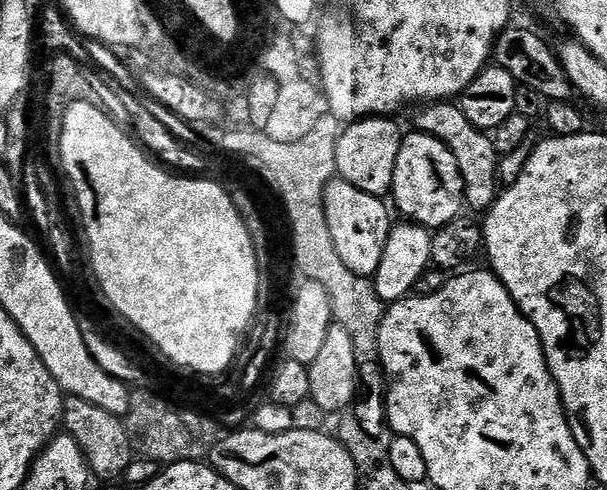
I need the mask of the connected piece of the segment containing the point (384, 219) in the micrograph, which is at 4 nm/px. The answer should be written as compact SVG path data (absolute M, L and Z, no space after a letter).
M334 178L325 185L322 200L327 230L331 230L331 242L335 242L335 251L343 266L356 276L373 277L379 270L379 262L383 262L383 250L389 232L395 226L395 220L389 217L390 205L382 197L367 194L359 190L359 186L351 186L351 182L340 178Z

